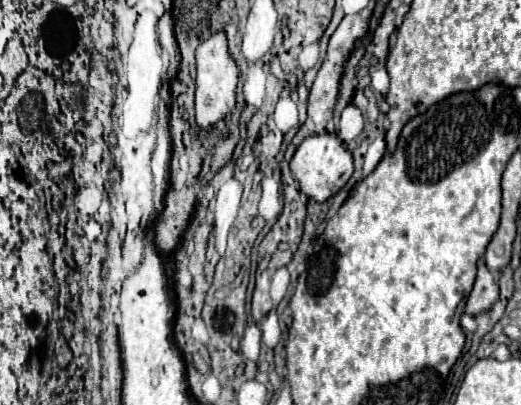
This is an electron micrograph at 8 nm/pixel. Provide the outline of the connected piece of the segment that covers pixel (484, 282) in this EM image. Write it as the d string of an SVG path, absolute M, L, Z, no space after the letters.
M481 258L475 286L465 304L465 314L477 316L477 314L489 312L493 308L493 304L497 302L497 298L499 298L499 286L495 284L491 272L487 272L487 266L483 264L483 258Z

